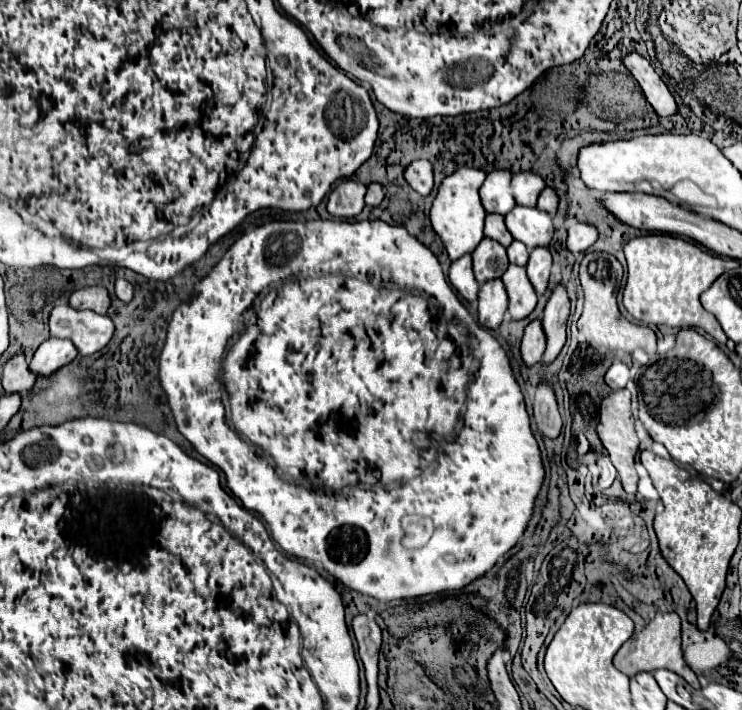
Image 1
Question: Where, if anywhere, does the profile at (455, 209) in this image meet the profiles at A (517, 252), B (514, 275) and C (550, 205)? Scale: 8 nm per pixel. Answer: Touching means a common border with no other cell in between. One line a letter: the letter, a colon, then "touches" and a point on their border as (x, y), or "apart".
A: apart
B: apart
C: apart

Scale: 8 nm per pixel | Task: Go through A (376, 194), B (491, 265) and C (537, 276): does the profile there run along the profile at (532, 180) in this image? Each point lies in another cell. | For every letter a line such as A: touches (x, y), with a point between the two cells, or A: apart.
A: apart
B: apart
C: apart

